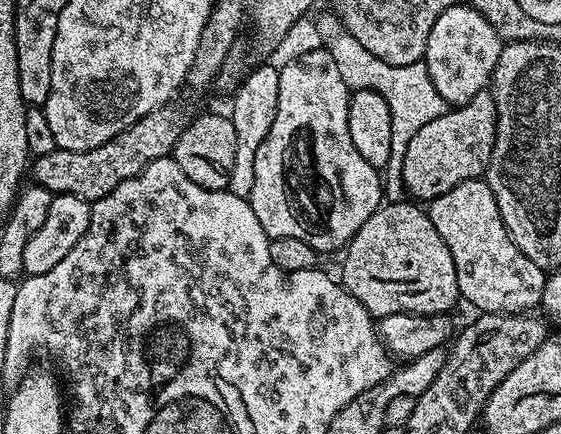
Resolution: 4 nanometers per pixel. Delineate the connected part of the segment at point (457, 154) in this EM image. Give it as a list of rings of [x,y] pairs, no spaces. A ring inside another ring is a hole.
[[[484,90],[478,92],[468,104],[452,107],[433,122],[425,122],[425,126],[413,134],[403,159],[406,191],[429,202],[461,182],[480,179],[491,161],[498,121],[495,97]]]

